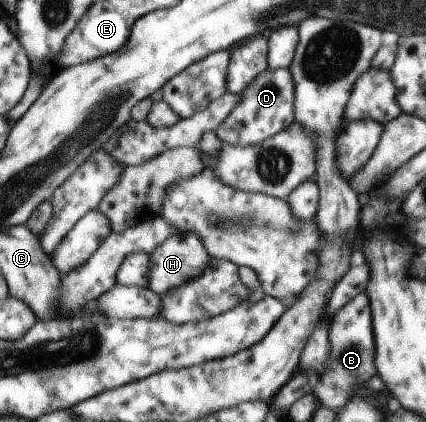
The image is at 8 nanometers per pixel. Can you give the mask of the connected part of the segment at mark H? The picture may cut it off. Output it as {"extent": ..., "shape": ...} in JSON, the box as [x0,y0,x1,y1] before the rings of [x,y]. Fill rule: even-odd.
{"extent":[147,233,210,295],"shape":[[[175,233],[149,256],[149,282],[147,288],[156,295],[183,285],[190,279],[197,278],[207,266],[210,256],[202,243],[194,234]]]}

